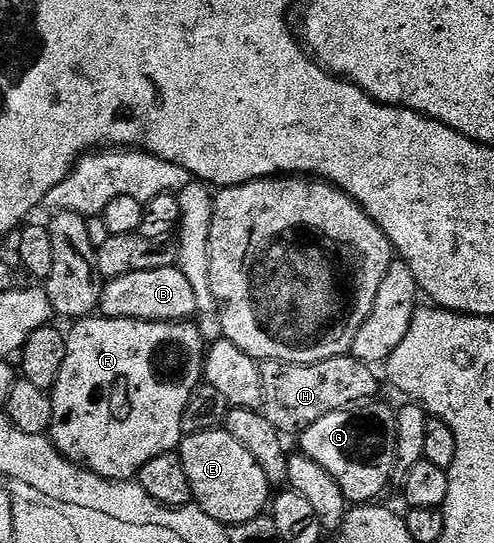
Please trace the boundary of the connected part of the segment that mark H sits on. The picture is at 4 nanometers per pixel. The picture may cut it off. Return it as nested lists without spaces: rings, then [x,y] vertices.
[[[350,355],[308,365],[264,361],[260,364],[259,371],[263,388],[261,412],[284,435],[301,435],[309,427],[313,427],[313,423],[317,423],[321,415],[329,415],[329,411],[349,407],[358,401],[370,401],[379,389],[379,381],[375,378],[376,370]]]

